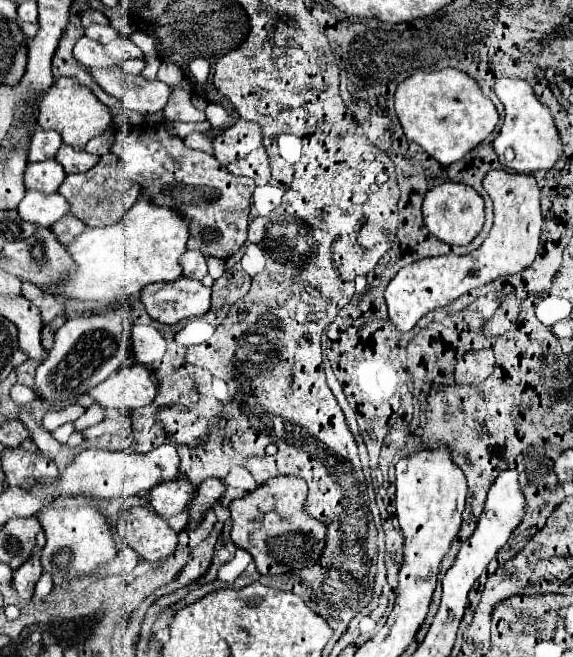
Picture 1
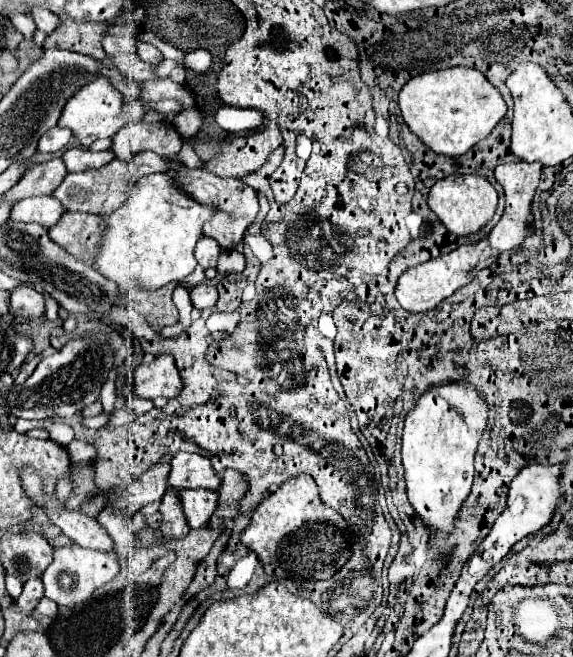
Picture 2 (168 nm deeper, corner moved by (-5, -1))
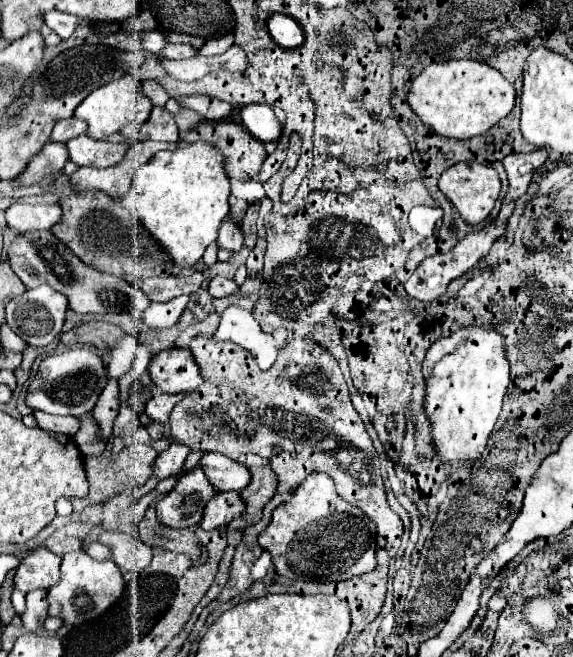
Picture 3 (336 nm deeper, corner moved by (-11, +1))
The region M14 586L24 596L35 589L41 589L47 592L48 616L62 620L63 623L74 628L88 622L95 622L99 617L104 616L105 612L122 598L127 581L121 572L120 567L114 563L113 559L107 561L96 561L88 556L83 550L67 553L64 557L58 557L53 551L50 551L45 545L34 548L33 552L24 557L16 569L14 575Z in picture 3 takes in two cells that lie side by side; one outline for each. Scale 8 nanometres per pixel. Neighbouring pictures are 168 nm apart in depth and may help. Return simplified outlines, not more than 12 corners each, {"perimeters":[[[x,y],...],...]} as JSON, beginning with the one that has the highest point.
{"perimeters":[[[45,545],[16,569],[24,596],[48,592],[60,582],[62,558]],[[64,555],[48,616],[72,628],[104,616],[126,578],[113,559]]]}

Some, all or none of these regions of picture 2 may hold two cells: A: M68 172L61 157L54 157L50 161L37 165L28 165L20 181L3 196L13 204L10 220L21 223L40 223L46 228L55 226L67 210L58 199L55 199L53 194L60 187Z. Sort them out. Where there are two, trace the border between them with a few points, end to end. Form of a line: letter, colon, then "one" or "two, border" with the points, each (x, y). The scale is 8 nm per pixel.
A: two, border (52, 196), (28, 196), (17, 200), (13, 204)

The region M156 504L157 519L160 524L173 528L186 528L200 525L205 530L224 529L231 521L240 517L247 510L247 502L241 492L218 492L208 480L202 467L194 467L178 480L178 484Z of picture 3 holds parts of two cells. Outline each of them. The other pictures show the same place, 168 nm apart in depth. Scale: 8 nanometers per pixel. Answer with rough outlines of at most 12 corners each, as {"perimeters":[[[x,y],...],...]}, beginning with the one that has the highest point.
{"perimeters":[[[202,467],[157,502],[158,522],[199,525],[217,493]],[[218,492],[199,528],[224,529],[246,510],[241,492]]]}

